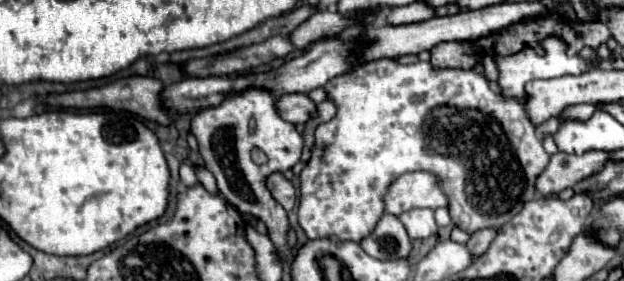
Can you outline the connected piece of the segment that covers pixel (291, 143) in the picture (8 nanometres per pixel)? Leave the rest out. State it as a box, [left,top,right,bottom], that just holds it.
[192,87,304,255]

